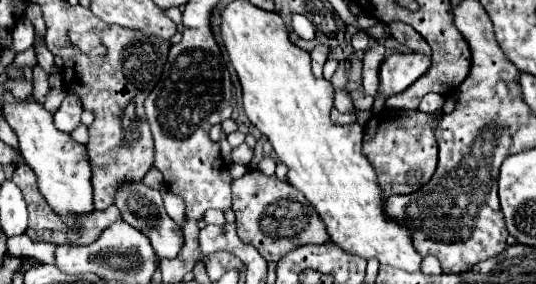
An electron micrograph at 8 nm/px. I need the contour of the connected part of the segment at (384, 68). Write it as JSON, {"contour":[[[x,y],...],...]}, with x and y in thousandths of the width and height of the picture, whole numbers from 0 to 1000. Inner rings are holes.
{"contour":[[[733,187],[707,243],[711,335],[733,342],[767,306],[804,229],[804,201],[785,187]]]}

